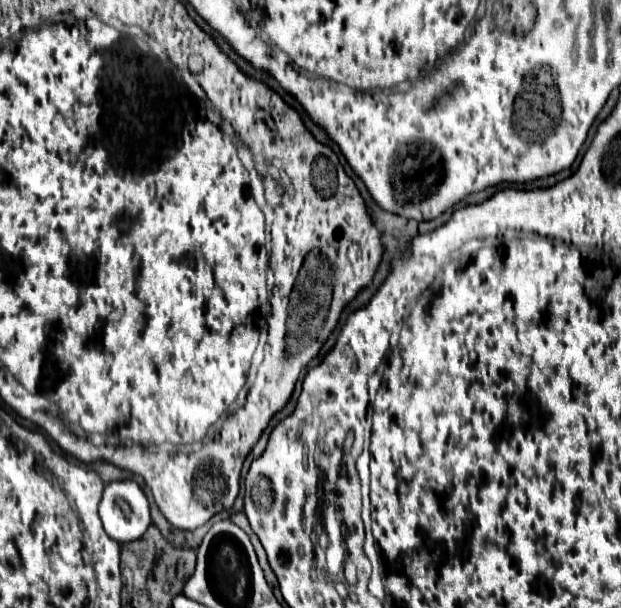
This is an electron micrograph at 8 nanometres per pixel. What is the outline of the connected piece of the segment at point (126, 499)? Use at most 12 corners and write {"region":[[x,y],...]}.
{"region":[[134,480],[110,482],[100,518],[120,544],[152,524],[150,502]]}

